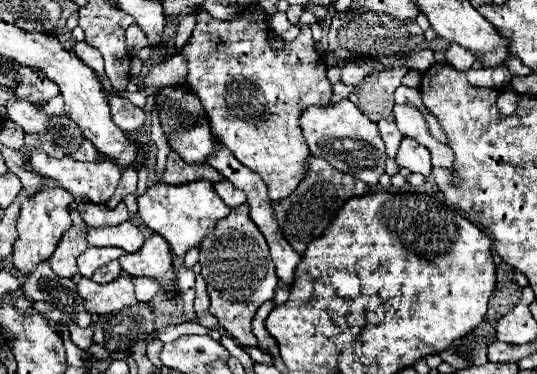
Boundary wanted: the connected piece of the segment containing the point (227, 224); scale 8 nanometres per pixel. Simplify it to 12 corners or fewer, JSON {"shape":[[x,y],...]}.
{"shape":[[232,208],[202,240],[210,312],[244,348],[278,284],[268,244]]}

